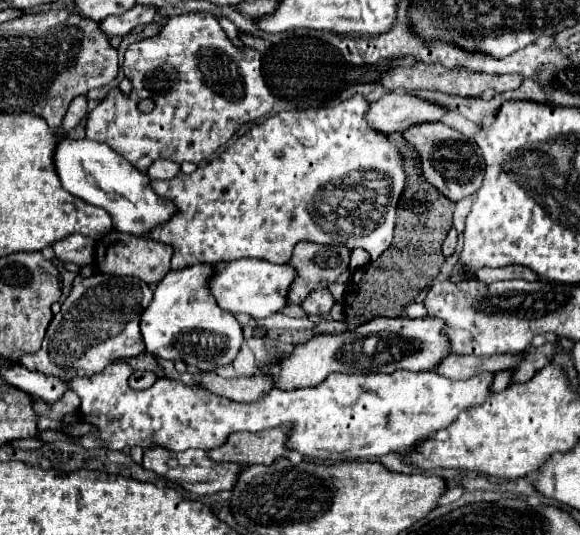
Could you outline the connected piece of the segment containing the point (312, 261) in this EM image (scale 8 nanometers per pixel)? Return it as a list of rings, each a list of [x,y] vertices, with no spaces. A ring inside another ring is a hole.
[[[303,241],[295,247],[291,265],[297,267],[299,279],[291,285],[291,303],[301,303],[311,291],[329,287],[349,269],[351,249],[345,245],[319,245]]]

